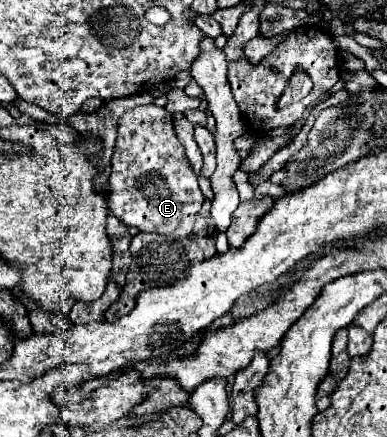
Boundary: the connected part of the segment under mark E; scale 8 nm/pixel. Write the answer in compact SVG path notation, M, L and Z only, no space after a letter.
M156 104L136 106L120 118L108 184L110 212L126 226L136 226L140 232L184 238L192 232L194 216L204 202L190 160L184 150L180 150L170 112Z

